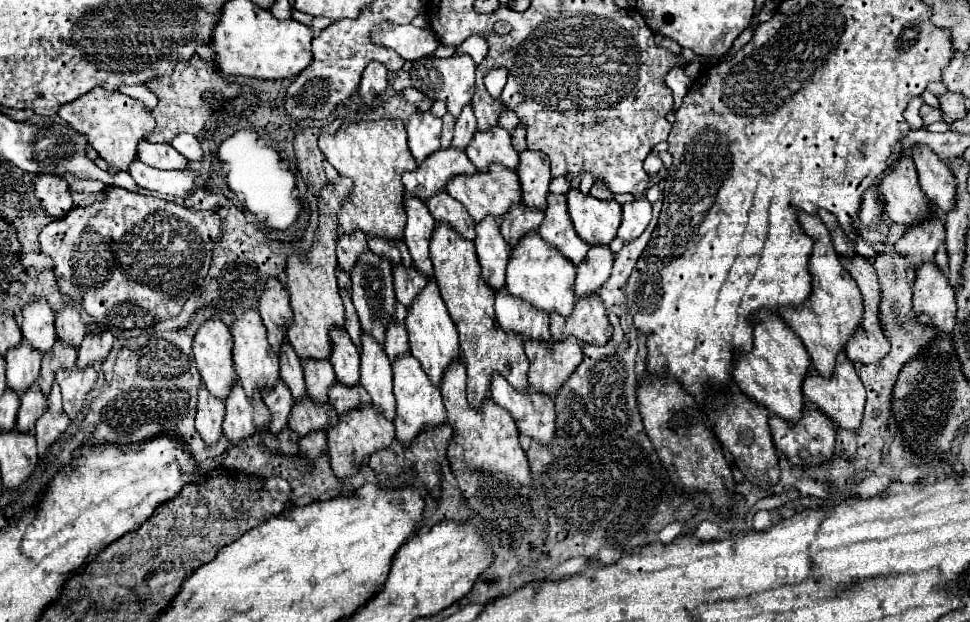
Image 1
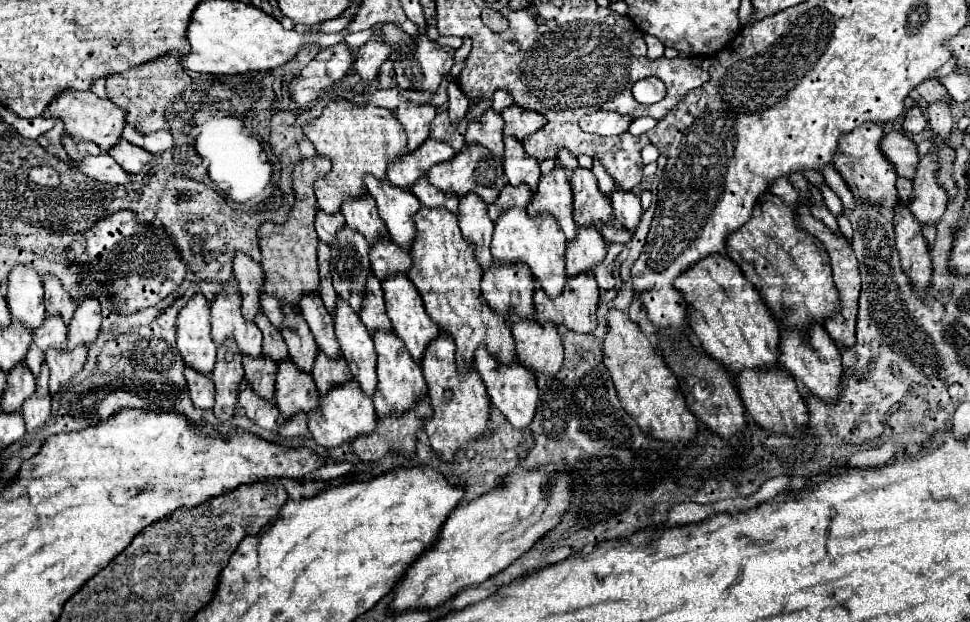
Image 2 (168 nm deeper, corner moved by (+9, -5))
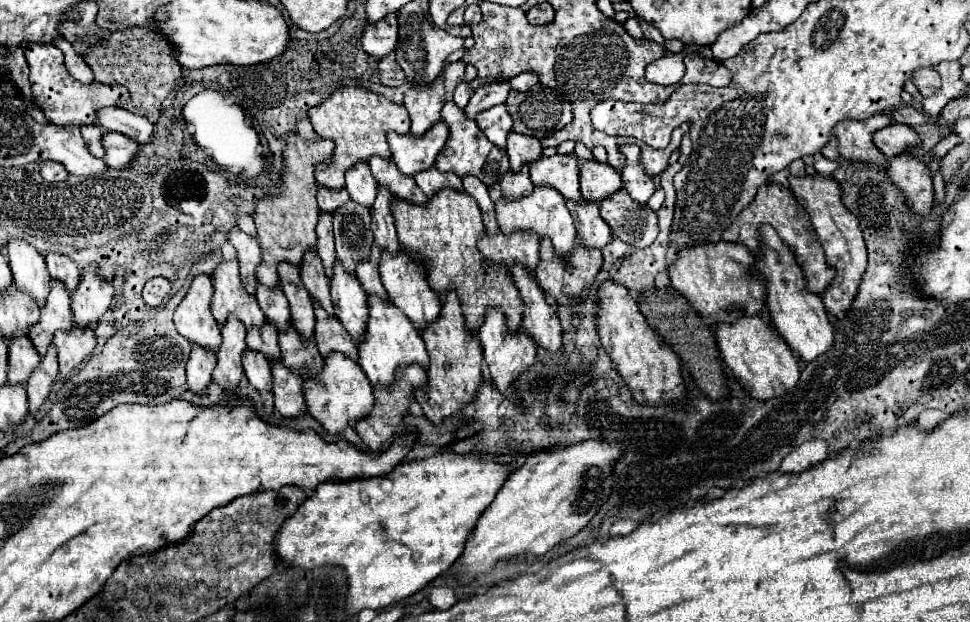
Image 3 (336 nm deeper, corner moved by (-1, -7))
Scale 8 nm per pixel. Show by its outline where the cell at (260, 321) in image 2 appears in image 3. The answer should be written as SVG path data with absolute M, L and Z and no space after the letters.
M257 283L257 293L255 293L265 317L275 323L279 329L283 329L289 323L289 303L287 297L283 295L281 285L277 287L277 291L271 291L271 287L263 287L261 283Z

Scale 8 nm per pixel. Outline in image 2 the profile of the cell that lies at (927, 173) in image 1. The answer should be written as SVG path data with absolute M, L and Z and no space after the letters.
M889 131L881 139L881 151L895 165L895 169L901 177L905 177L905 179L915 177L915 171L917 171L917 165L919 165L917 145L909 137L905 137L905 133Z

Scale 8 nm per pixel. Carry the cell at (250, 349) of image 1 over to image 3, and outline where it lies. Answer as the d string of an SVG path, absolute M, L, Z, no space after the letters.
M221 261L213 271L213 297L211 297L211 313L215 321L223 323L229 313L237 315L245 327L261 327L265 323L265 315L257 303L251 299L247 291L243 291L243 283L239 279L239 265L233 261Z

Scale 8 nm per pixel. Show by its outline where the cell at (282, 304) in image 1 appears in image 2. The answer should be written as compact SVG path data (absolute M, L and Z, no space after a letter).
M237 253L233 259L233 277L239 281L239 291L243 297L243 317L253 321L261 313L261 289L263 289L263 269L249 255Z

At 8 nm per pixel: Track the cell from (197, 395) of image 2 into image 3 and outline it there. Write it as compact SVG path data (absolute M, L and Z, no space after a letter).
M191 347L191 357L187 361L187 385L195 393L203 393L211 383L211 373L217 365L217 355L205 347Z

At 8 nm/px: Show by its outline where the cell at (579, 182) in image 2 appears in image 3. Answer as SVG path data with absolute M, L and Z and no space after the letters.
M587 161L579 169L581 195L585 201L601 201L623 187L621 175L609 163Z

